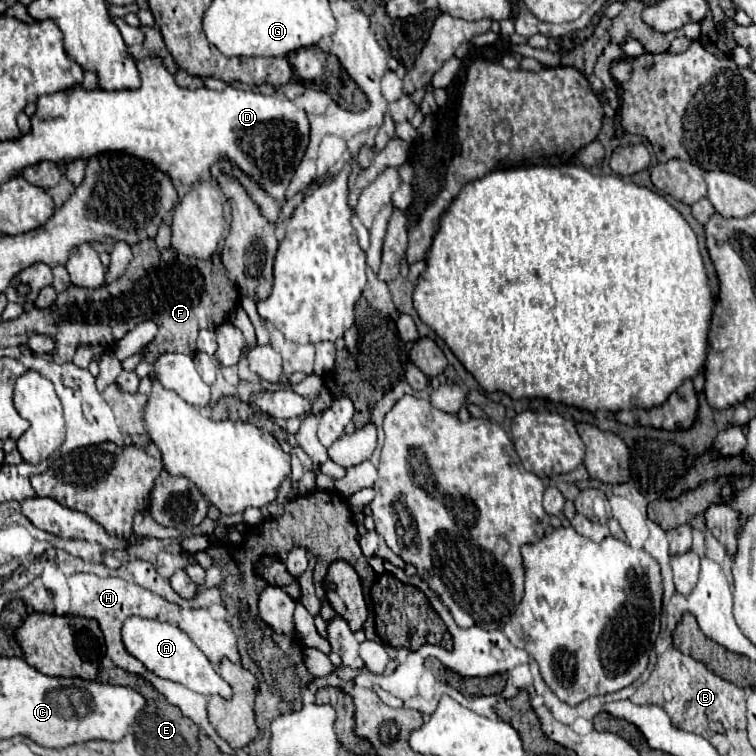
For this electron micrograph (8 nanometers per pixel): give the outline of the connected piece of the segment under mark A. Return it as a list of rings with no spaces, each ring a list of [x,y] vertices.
[[[131,616],[123,624],[123,644],[129,654],[133,654],[137,660],[145,664],[147,670],[153,674],[179,682],[193,692],[199,694],[219,694],[223,698],[231,698],[231,686],[215,672],[213,664],[207,660],[207,656],[193,644],[193,640],[177,626],[169,622],[159,622],[151,618],[141,618],[141,616]]]

